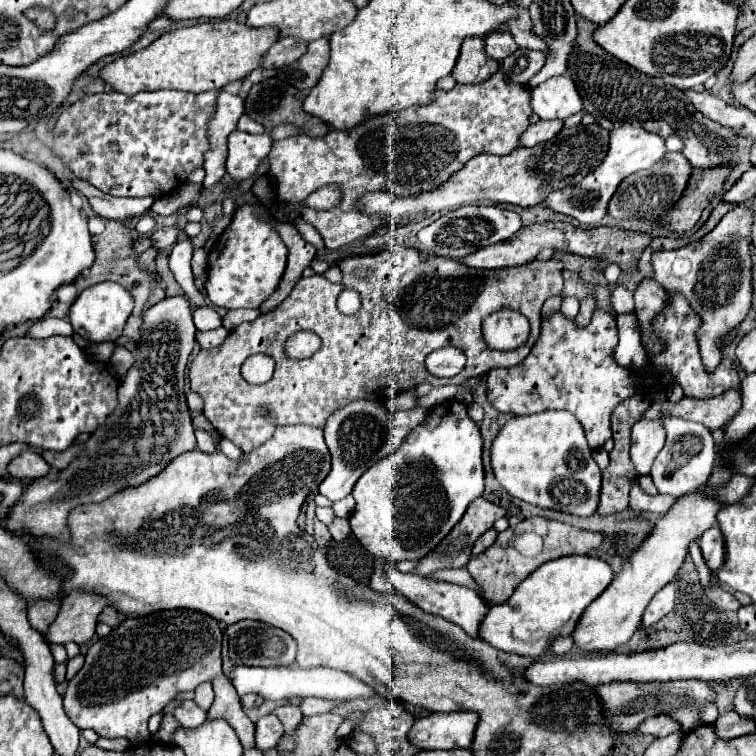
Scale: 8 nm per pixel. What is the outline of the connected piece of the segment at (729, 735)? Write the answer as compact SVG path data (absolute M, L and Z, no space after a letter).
M736 711L724 713L714 721L714 731L720 739L734 739L754 731L754 723L748 717L740 717Z

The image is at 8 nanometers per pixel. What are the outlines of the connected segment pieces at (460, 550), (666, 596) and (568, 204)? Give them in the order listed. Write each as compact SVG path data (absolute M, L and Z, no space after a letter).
M478 497L476 501L472 501L472 505L468 505L464 517L458 521L458 525L442 543L442 549L424 557L420 565L416 567L416 573L430 575L446 567L466 567L472 555L474 541L482 533L486 533L494 525L496 519L504 515L506 515L506 509L502 509L500 505L484 497Z
M672 581L666 587L662 587L662 591L656 593L656 597L650 601L650 605L646 607L646 611L642 615L642 627L652 627L654 623L660 621L660 617L664 617L666 613L672 611L676 587L678 587L678 583Z
M622 123L620 127L610 131L610 149L608 149L606 159L602 161L602 165L592 175L584 177L578 185L574 185L574 187L568 185L562 191L550 193L546 203L558 213L566 213L566 215L574 217L580 225L590 225L590 227L598 225L600 219L606 215L608 201L610 201L612 193L616 191L616 187L620 185L620 181L640 169L650 169L660 159L664 159L664 155L668 153L664 143L666 143L664 137L660 137L658 133L650 133L640 125Z

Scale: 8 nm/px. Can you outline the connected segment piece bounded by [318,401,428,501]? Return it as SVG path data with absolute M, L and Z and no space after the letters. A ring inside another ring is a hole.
M352 401L346 407L340 407L336 413L330 415L324 427L326 445L332 453L332 471L322 481L318 491L330 501L338 501L350 495L352 487L362 477L362 473L368 471L376 461L396 451L402 445L404 437L412 429L416 429L426 419L426 415L428 409L424 407L390 413L388 409L384 409L382 403L374 403L374 401ZM384 429L386 429L386 437L384 437Z

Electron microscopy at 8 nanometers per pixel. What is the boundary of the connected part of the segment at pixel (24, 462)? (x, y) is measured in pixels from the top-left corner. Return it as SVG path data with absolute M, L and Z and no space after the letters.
M26 449L10 461L8 473L10 473L10 477L16 477L16 479L34 481L34 479L40 479L46 473L50 473L50 465L38 453Z

